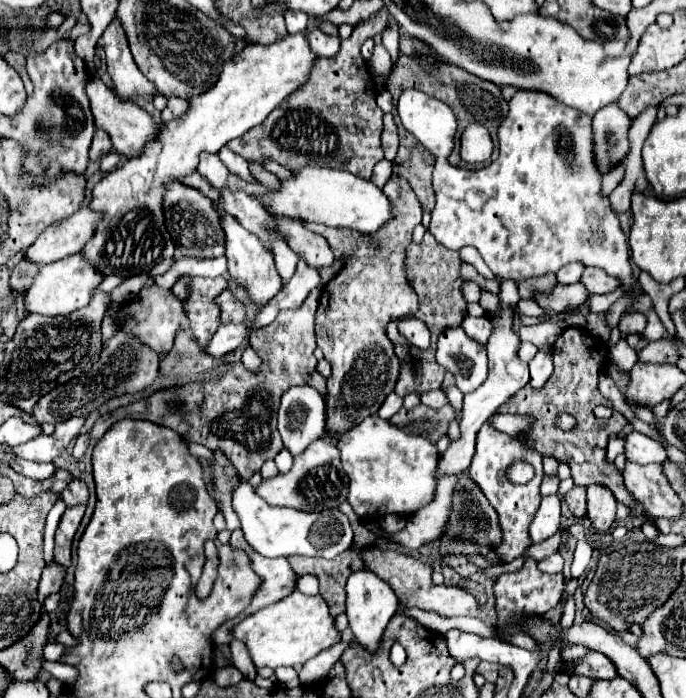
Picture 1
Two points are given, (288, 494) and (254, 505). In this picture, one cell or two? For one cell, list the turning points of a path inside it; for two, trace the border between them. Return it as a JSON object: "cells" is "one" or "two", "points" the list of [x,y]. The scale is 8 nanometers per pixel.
{"cells":"two","points":[[254,488],[257,495],[262,497],[269,505],[290,507],[310,512],[321,512],[339,508]]}

